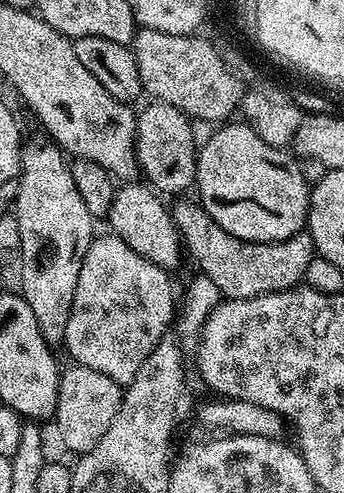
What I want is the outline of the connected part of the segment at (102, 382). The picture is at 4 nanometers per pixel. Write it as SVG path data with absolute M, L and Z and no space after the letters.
M72 363L70 367L64 367L59 377L59 397L53 424L59 427L64 446L74 454L82 454L93 450L93 446L101 442L101 434L109 430L109 422L113 422L117 414L117 406L121 406L123 388L113 382L113 378L105 378L105 374L97 374L97 370L89 370L89 366Z

